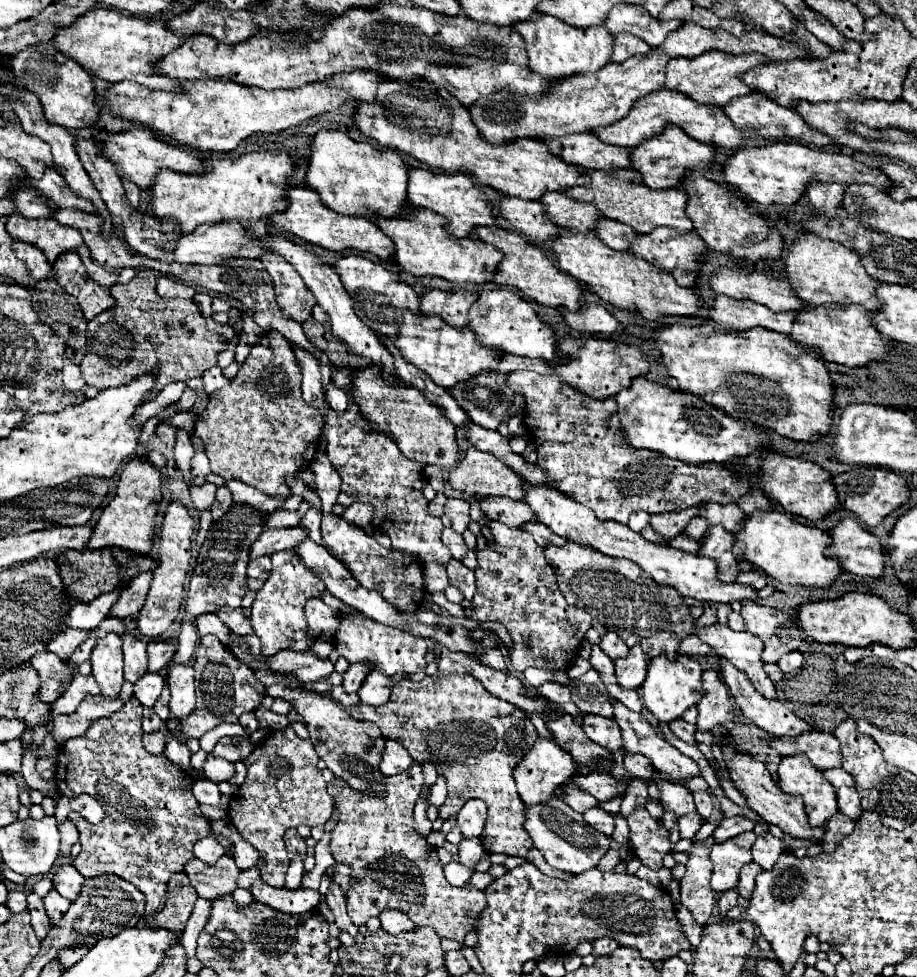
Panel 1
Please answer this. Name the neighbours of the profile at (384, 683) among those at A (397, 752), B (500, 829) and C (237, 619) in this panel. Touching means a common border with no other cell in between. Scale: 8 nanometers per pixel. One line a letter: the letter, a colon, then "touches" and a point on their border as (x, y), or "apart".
A: apart
B: touches (380, 704)
C: apart

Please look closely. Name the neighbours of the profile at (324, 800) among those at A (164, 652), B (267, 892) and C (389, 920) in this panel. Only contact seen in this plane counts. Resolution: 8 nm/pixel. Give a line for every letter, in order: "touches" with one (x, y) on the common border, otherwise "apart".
A: apart
B: touches (269, 884)
C: apart

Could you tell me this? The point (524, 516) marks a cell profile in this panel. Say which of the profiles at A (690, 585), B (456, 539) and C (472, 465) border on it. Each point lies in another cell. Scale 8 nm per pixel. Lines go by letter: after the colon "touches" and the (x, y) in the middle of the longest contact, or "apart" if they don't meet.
A: touches (531, 509)
B: apart
C: touches (501, 496)

